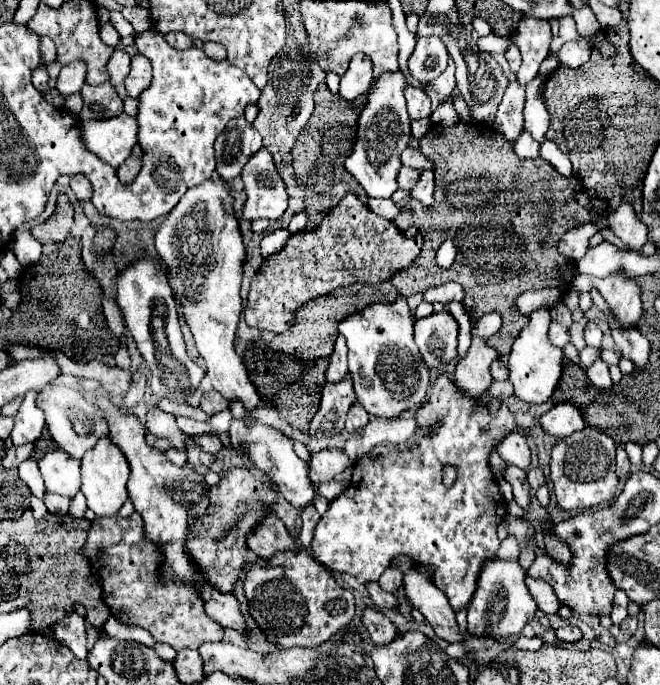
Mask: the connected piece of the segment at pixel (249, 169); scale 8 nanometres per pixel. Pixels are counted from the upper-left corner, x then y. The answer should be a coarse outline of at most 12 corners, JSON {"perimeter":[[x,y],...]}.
{"perimeter":[[272,155],[242,169],[244,221],[278,219],[288,207]]}

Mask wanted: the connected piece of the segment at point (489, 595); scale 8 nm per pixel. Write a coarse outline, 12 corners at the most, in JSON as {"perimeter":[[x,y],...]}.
{"perimeter":[[488,561],[468,633],[518,635],[536,603],[518,563]]}

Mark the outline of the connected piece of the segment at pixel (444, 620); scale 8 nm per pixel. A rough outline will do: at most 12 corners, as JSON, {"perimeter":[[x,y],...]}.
{"perimeter":[[420,573],[402,581],[408,601],[436,635],[460,641],[448,597]]}

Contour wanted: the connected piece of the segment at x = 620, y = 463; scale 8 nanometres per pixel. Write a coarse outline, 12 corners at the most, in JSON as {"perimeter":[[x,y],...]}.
{"perimeter":[[624,445],[616,449],[616,475],[618,479],[628,477],[630,461]]}

